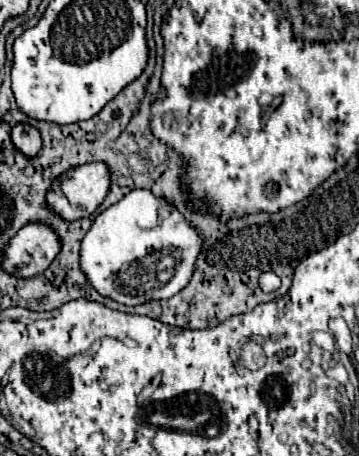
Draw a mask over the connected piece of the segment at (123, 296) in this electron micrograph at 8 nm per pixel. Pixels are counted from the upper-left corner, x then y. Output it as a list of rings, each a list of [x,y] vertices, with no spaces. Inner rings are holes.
[[[132,190],[120,202],[96,216],[92,228],[80,244],[80,270],[102,296],[118,304],[138,306],[150,300],[164,300],[178,294],[192,276],[196,256],[202,248],[198,232],[184,220],[184,216],[168,202],[158,200],[150,190]]]

